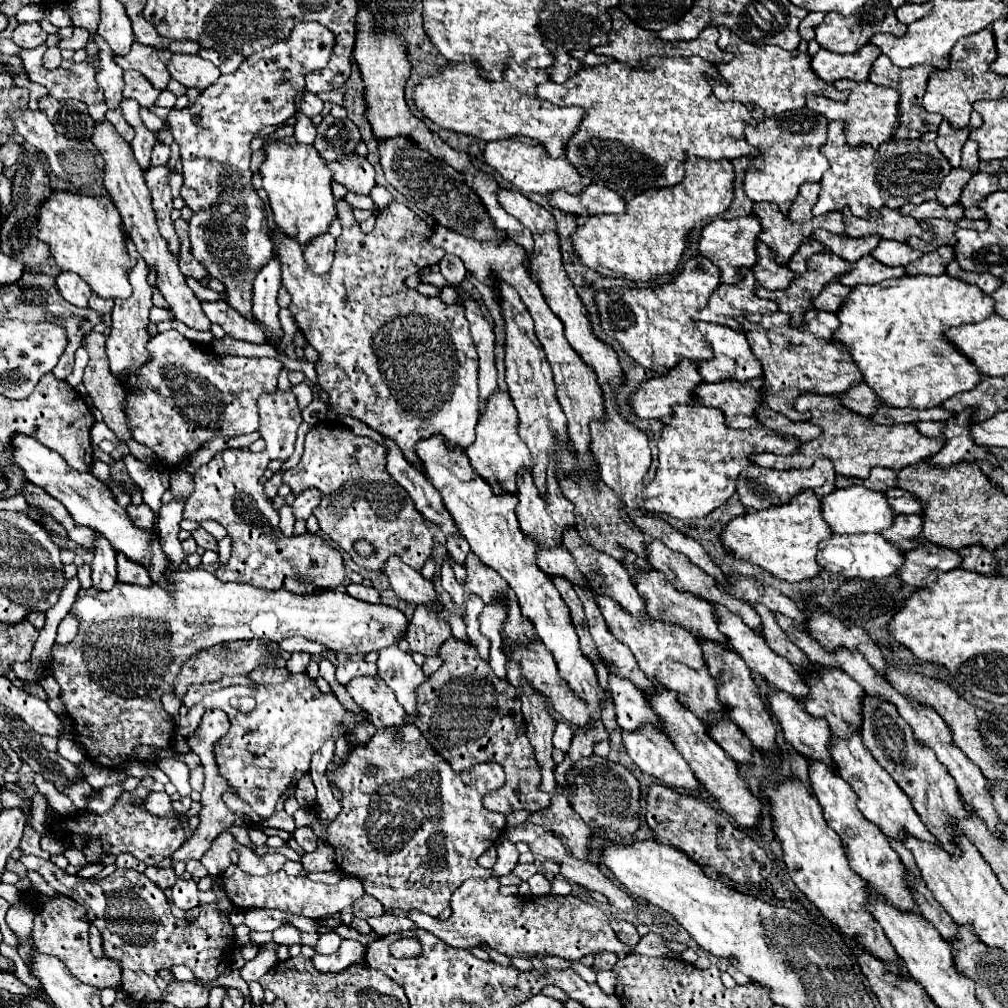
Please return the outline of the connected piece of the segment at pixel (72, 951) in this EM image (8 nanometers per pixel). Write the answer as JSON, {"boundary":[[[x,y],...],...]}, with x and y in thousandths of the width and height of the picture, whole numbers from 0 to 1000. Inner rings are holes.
{"boundary":[[[31,884],[31,892],[29,892],[31,900],[37,902],[35,908],[35,916],[33,916],[33,936],[35,939],[45,945],[45,947],[53,947],[57,951],[61,951],[64,955],[64,959],[82,975],[104,981],[104,979],[116,979],[120,975],[120,961],[114,953],[106,953],[106,951],[96,951],[90,945],[88,939],[88,920],[90,914],[84,906],[84,900],[78,898],[76,894],[72,894],[70,890],[59,888],[59,890],[45,890],[41,886]]]}

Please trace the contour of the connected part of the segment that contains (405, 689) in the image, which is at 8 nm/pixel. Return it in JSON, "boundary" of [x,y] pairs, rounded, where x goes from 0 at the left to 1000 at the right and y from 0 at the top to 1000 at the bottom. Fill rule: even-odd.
{"boundary":[[[396,636],[390,642],[376,646],[374,670],[390,684],[394,695],[402,701],[406,709],[414,709],[412,703],[412,684],[422,676],[418,662],[410,656],[408,648],[396,644]]]}

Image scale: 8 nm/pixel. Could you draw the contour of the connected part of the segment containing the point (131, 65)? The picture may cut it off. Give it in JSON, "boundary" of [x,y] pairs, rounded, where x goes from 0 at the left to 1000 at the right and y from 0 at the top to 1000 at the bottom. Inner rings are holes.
{"boundary":[[[132,41],[128,55],[112,55],[112,61],[120,68],[134,68],[142,72],[156,88],[162,90],[170,78],[164,66],[168,57],[170,57],[170,51],[156,51],[154,47],[144,47],[142,43]]]}

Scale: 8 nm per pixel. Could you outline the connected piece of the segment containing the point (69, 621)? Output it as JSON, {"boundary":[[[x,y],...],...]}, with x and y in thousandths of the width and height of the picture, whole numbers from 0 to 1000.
{"boundary":[[[66,610],[66,612],[59,618],[59,624],[57,624],[57,638],[59,638],[59,640],[64,640],[64,638],[70,636],[74,630],[76,630],[76,616],[72,616],[72,612]]]}

